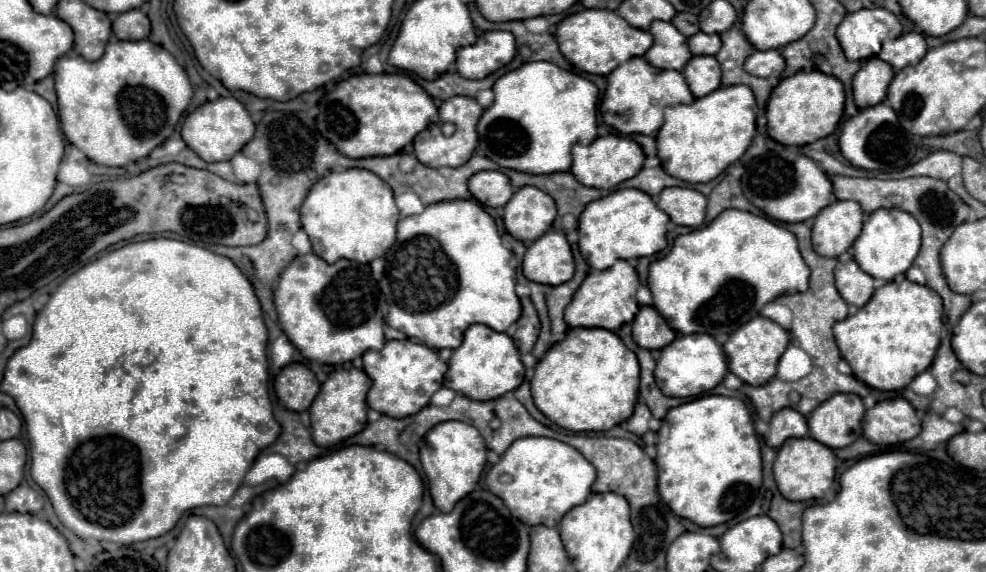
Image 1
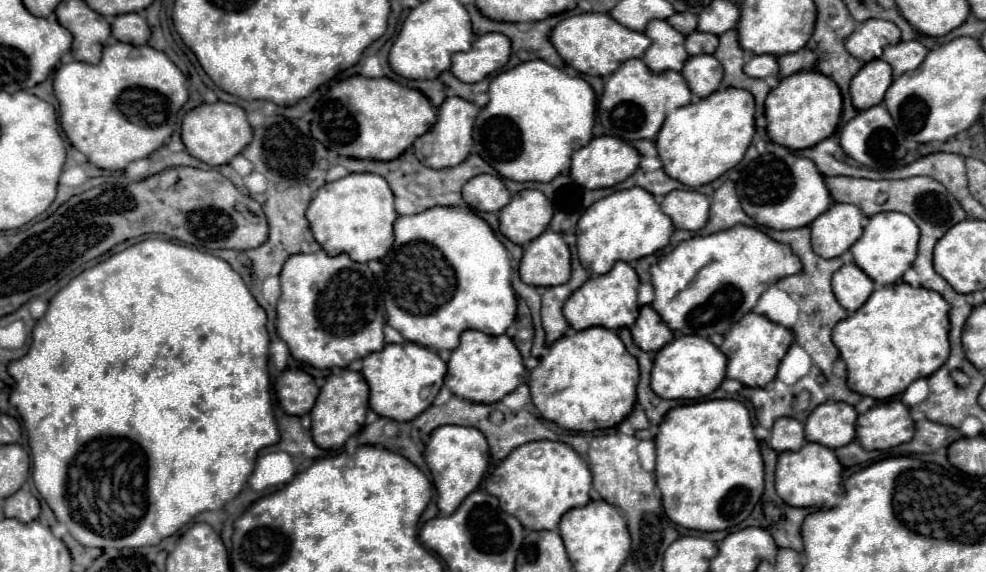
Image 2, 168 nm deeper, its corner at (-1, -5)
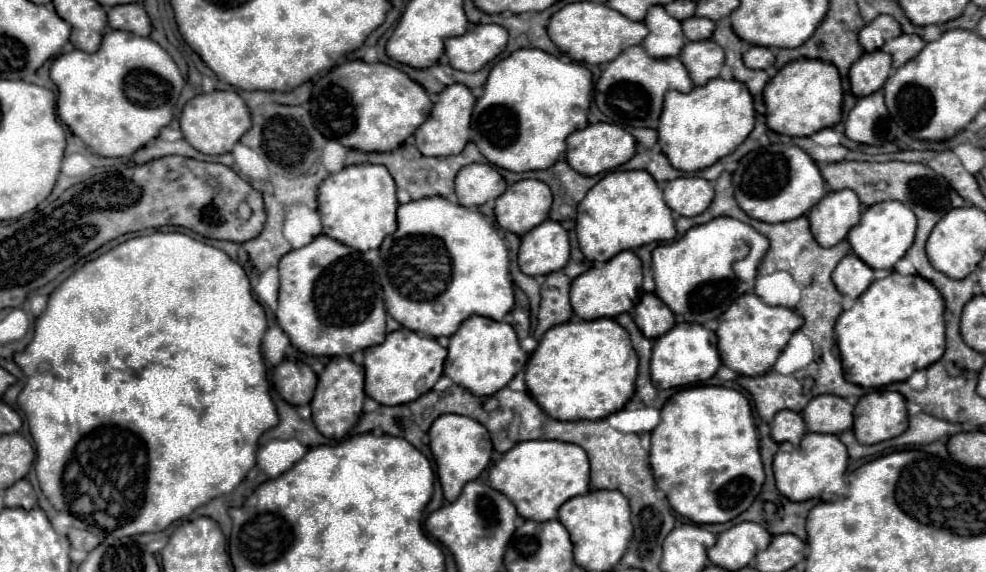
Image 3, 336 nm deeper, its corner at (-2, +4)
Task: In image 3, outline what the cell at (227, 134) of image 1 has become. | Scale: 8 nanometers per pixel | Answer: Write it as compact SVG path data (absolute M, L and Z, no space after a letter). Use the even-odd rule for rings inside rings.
M212 91L196 95L184 105L180 117L180 129L184 133L184 139L194 149L206 155L222 155L232 151L234 143L250 129L250 125L250 111L236 91Z

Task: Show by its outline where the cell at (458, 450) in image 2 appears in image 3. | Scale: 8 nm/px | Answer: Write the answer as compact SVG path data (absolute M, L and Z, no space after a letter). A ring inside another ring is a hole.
M452 413L440 415L432 423L428 435L430 435L430 449L432 449L432 455L436 461L438 479L444 489L444 497L448 501L456 501L462 487L468 481L476 479L490 463L490 455L492 455L490 435L478 421L464 417L464 415L452 415Z

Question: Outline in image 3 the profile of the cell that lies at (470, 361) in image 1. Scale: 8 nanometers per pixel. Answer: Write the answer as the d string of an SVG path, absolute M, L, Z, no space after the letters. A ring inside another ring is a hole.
M472 315L450 337L448 357L444 361L444 375L448 375L456 385L472 391L474 395L488 397L504 389L508 381L526 367L526 361L528 361L528 353L520 347L512 325L504 321Z

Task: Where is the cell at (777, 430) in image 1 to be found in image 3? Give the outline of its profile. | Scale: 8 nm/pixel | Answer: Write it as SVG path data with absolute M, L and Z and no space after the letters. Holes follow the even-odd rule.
M788 409L776 413L776 417L770 423L770 429L772 429L772 439L776 443L790 441L792 445L798 445L798 441L806 433L806 425L804 425L802 415L794 413L794 411L788 411Z

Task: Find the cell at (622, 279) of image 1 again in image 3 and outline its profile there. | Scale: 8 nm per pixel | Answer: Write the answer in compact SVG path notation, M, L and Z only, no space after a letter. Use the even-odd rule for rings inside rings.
M622 251L610 261L606 261L602 267L592 267L586 273L582 273L582 277L576 277L570 291L570 303L574 315L584 321L600 317L618 317L620 313L628 313L634 309L634 305L640 299L640 287L642 287L642 263L632 251Z

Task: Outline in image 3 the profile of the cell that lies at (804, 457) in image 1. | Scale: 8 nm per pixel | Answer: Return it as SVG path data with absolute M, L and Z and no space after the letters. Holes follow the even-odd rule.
M806 433L798 447L790 443L782 443L778 453L774 455L776 487L790 501L808 501L808 499L832 501L844 497L846 467L848 467L848 451L846 445L836 435Z

